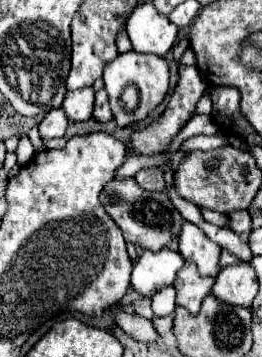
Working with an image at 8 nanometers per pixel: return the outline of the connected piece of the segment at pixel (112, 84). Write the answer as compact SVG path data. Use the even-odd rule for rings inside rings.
M133 50L119 54L113 62L105 65L102 77L104 88L109 94L113 120L117 122L119 128L125 128L125 126L131 126L139 120L145 120L149 116L149 112L155 110L163 102L163 98L169 90L169 66L163 58L159 58L155 54L137 54ZM125 86L135 86L137 92L139 92L139 102L137 102L137 108L133 112L127 112L123 108L123 102L121 102L121 92L123 92Z

